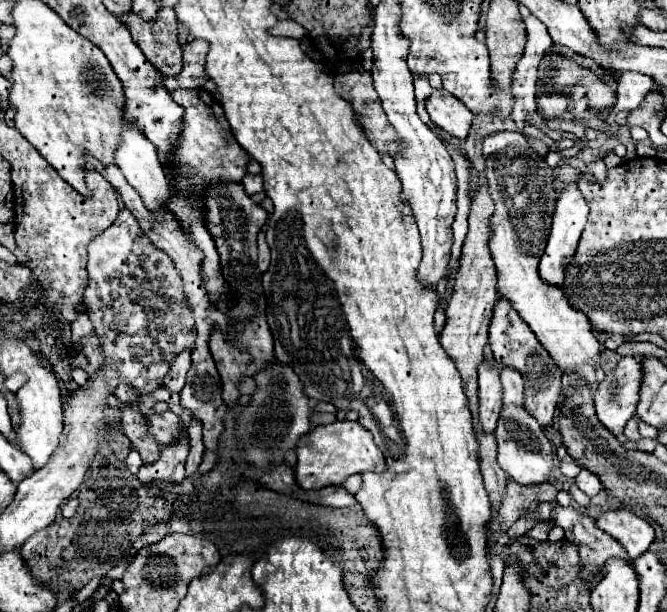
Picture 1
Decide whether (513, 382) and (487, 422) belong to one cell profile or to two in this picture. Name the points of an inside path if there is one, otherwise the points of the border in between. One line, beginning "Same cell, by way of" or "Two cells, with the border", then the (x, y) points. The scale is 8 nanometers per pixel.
Two cells, with the border (499, 369), (499, 375), (501, 378), (501, 385), (503, 390), (502, 400), (504, 404)

